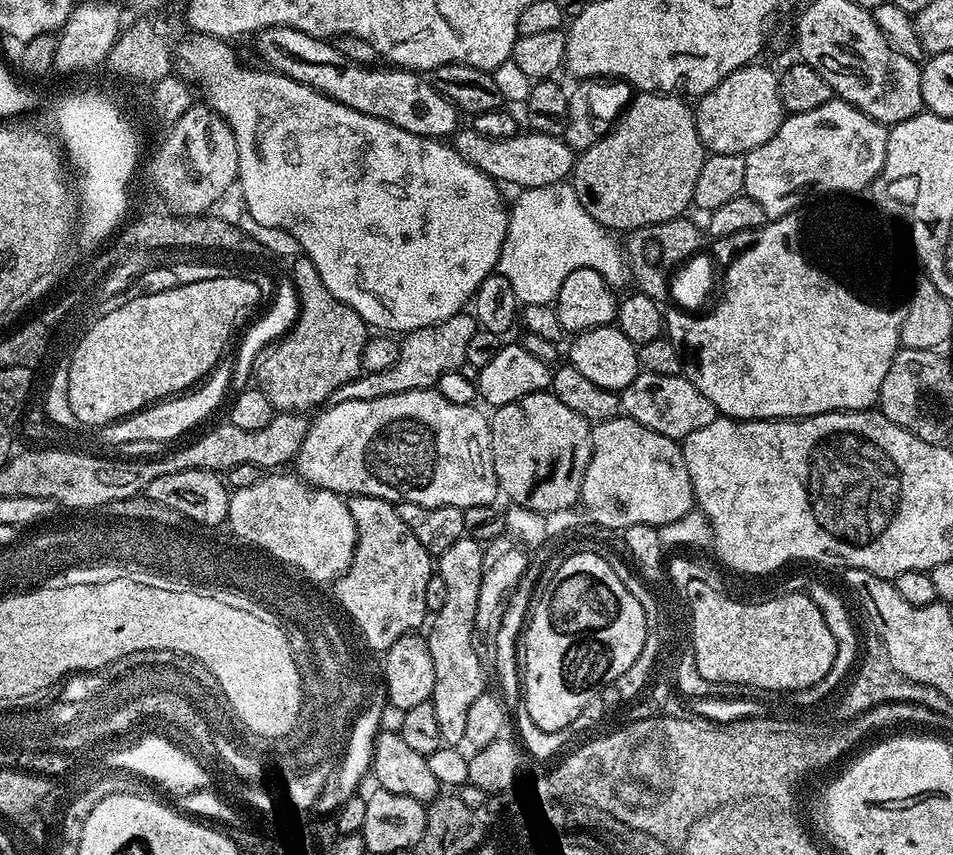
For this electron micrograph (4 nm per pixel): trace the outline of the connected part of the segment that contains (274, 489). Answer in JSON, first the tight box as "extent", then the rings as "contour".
{"extent":[227,474,356,582],"contour":[[[268,474],[262,480],[245,489],[235,490],[228,498],[227,527],[231,535],[239,534],[263,544],[277,556],[283,556],[285,560],[292,560],[301,568],[312,572],[312,577],[323,577],[327,582],[335,581],[344,575],[350,566],[356,549],[356,527],[354,518],[350,518],[348,501],[339,492],[331,492],[325,488],[314,488],[311,484],[305,484],[299,475],[280,476],[284,474]]]}

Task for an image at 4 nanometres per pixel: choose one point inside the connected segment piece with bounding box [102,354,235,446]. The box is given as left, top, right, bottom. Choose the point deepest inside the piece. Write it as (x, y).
(165, 420)

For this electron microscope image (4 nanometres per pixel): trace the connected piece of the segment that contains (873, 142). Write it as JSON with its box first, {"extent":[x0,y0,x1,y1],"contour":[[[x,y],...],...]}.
{"extent":[743,98,888,218],"contour":[[[839,98],[827,100],[818,110],[793,112],[780,123],[780,128],[762,146],[750,150],[744,156],[746,162],[746,182],[743,195],[754,198],[762,210],[770,218],[784,216],[793,212],[801,203],[800,200],[807,192],[820,192],[824,194],[860,194],[876,181],[876,175],[882,170],[886,162],[886,142],[888,141],[888,128],[871,120],[862,114],[852,104]]]}

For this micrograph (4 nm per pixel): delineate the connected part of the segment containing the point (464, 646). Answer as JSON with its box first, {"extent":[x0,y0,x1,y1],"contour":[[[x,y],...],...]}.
{"extent":[426,540,486,746],"contour":[[[476,540],[454,542],[438,558],[438,574],[446,582],[446,606],[431,617],[432,629],[426,632],[430,658],[434,658],[434,690],[431,702],[438,714],[440,739],[445,745],[457,746],[465,733],[470,706],[486,690],[484,668],[474,643],[474,610],[478,610],[478,586],[482,582],[484,549]]]}

